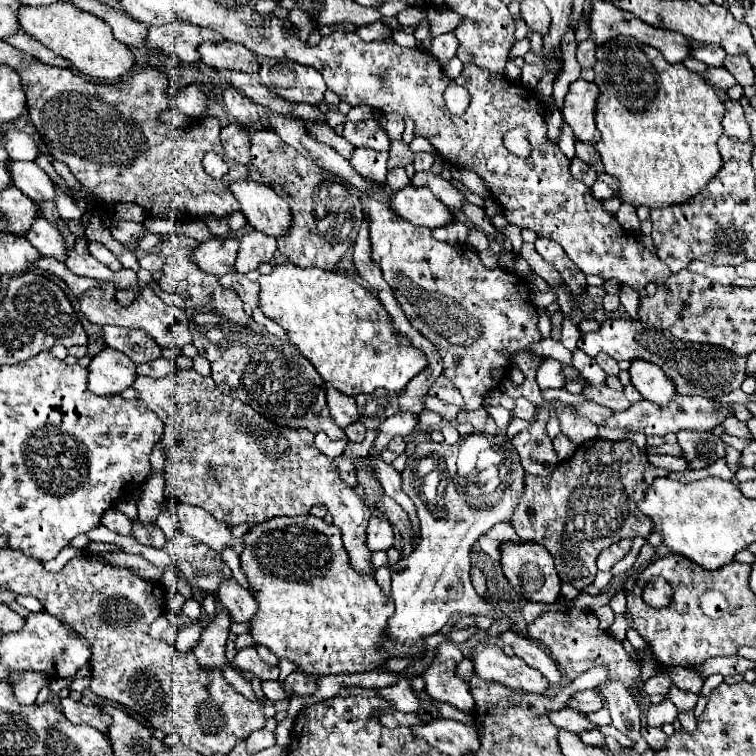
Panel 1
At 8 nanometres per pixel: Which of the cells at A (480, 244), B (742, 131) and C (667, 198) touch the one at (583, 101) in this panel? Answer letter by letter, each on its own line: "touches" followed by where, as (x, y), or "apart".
A: apart
B: apart
C: touches (595, 113)

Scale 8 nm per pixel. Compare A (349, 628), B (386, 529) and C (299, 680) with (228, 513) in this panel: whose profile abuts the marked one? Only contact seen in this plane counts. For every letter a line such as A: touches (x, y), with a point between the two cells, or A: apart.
A: touches (347, 553)
B: touches (366, 535)
C: apart

